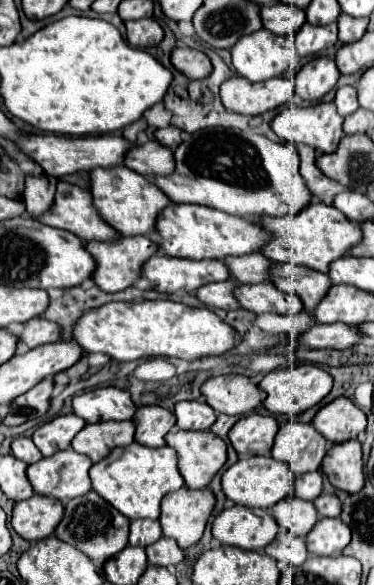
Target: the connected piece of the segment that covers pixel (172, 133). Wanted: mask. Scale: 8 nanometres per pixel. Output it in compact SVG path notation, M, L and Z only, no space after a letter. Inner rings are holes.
M166 126L166 128L160 128L160 130L156 130L156 140L160 142L160 144L164 144L164 146L168 146L168 148L178 148L178 144L182 142L182 138L180 138L180 128L176 128L176 126Z

